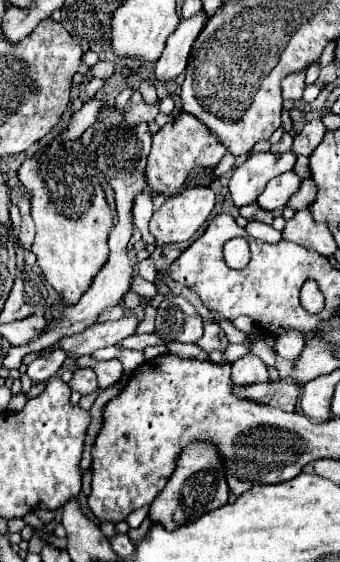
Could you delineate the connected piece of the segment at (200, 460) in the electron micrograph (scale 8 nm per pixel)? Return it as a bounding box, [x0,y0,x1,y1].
[150,443,228,529]

